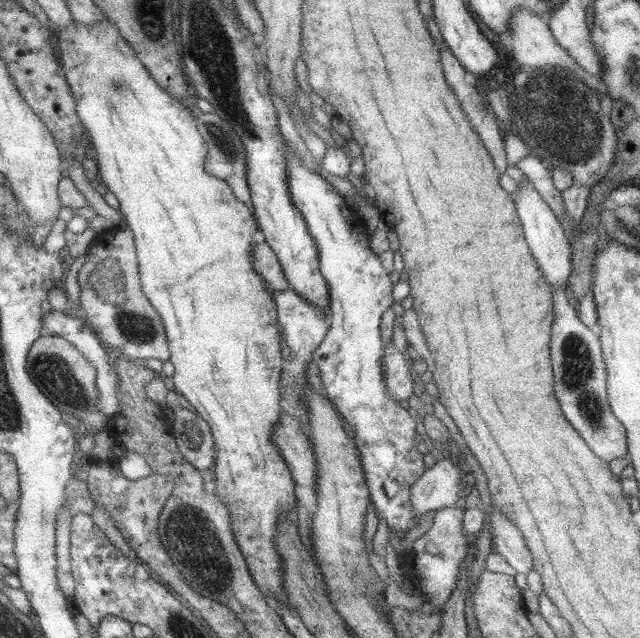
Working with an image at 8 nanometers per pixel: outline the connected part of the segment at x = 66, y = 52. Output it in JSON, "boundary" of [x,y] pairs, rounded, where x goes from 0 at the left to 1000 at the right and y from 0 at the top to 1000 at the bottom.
{"boundary":[[[164,27],[159,33],[152,34],[152,38],[147,38],[145,41],[136,41],[134,38],[127,38],[125,34],[111,33],[100,45],[92,45],[86,52],[86,61],[89,67],[88,77],[89,83],[92,85],[92,96],[98,100],[98,111],[103,118],[105,130],[109,132],[109,138],[116,150],[116,161],[120,163],[120,179],[123,190],[134,201],[134,210],[139,216],[139,234],[144,240],[144,245],[150,251],[150,260],[153,268],[152,274],[155,279],[155,285],[161,287],[161,290],[164,290],[164,293],[167,295],[167,299],[177,303],[180,310],[184,313],[188,323],[186,331],[194,340],[195,351],[200,353],[202,361],[205,361],[206,368],[209,370],[209,384],[213,389],[213,406],[216,408],[216,428],[222,459],[227,462],[227,467],[230,467],[230,470],[238,476],[238,481],[244,486],[244,491],[248,492],[248,497],[252,498],[256,513],[256,519],[259,520],[259,534],[266,552],[266,560],[263,561],[263,564],[266,564],[266,567],[272,574],[272,585],[267,588],[267,596],[272,602],[270,611],[286,621],[286,624],[289,624],[289,627],[292,627],[292,630],[295,630],[298,636],[305,639],[306,646],[309,646],[309,650],[317,658],[322,658],[323,665],[327,666],[328,679],[331,680],[331,688],[334,690],[334,704],[338,712],[338,716],[334,718],[334,755],[338,760],[338,768],[334,774],[339,774],[345,790],[352,792],[355,795],[355,799],[358,801],[358,815],[364,834],[364,842],[367,842],[367,850],[370,853],[372,862],[375,864],[375,868],[380,871],[381,881],[386,887],[386,893],[389,898],[392,898],[392,908],[395,909],[395,914],[398,915],[398,918],[402,918],[402,922],[405,922],[405,928],[411,931],[411,937],[414,937],[416,944],[431,959],[433,951],[430,950],[430,940],[433,940],[433,931],[436,931],[436,928],[442,928],[442,944],[448,944],[448,934],[445,934],[445,926],[442,926],[442,895],[439,895],[439,878],[436,878],[436,870],[433,870],[433,861],[430,861],[428,853],[430,824],[436,821],[436,809],[452,809],[452,812],[456,812],[461,799],[461,787],[464,784],[458,773],[458,762],[461,762],[461,755],[455,749],[455,745],[448,737],[447,727],[442,724],[442,719],[438,716],[438,712],[434,712],[434,708],[430,705],[430,701],[422,694],[422,674],[425,672],[425,668],[430,663],[434,663],[436,650],[442,647],[442,644],[436,639],[436,605],[441,588],[441,578],[438,572],[439,556],[436,549],[436,522],[433,522],[433,517],[436,517],[439,511],[436,511],[436,505],[433,503],[431,480],[425,466],[425,455],[411,442],[411,437],[403,431],[403,426],[400,426],[400,423],[395,423],[394,418],[394,401],[391,401],[391,395],[394,392],[391,392],[391,389],[397,382],[392,379],[392,368],[398,367],[398,364],[402,364],[403,361],[400,346],[391,337],[391,329],[378,317],[373,317],[373,312],[367,310],[367,306],[364,304],[361,296],[358,296],[358,292],[355,292],[355,287],[352,287],[350,282],[334,277],[333,273],[323,273],[323,270],[319,266],[319,254],[322,249],[325,232],[323,226],[320,226],[320,221],[317,219],[317,215],[311,210],[311,205],[306,202],[306,188],[303,188],[297,182],[297,177],[286,168],[286,165],[283,163],[284,160],[281,160],[281,157],[270,155],[270,150],[267,147],[261,147],[261,143],[252,139],[252,136],[248,136],[245,130],[242,130],[242,125],[236,122],[236,119],[231,116],[231,111],[223,105],[223,100],[217,97],[216,91],[211,86],[211,82],[205,78],[205,72],[200,72],[198,66],[195,66],[195,61],[186,56],[181,41],[167,27]]]}

